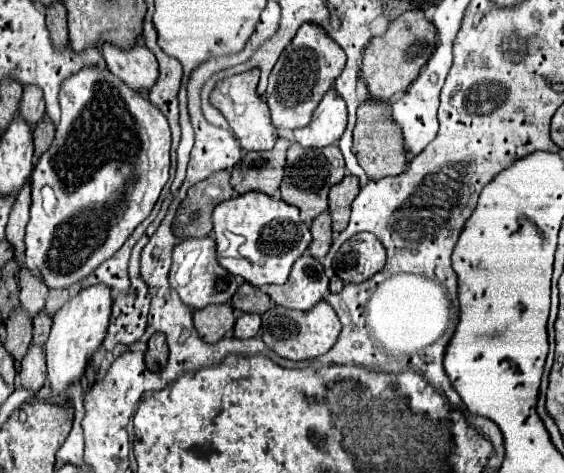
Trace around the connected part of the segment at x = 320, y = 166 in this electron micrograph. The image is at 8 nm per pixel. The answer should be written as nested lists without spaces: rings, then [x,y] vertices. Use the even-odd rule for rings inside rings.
[[[292,143],[286,157],[286,171],[280,183],[282,201],[296,205],[300,209],[300,217],[304,223],[310,223],[322,211],[328,209],[328,191],[334,183],[338,183],[346,175],[344,171],[344,157],[338,145],[328,145],[320,149],[306,149],[298,143]]]

